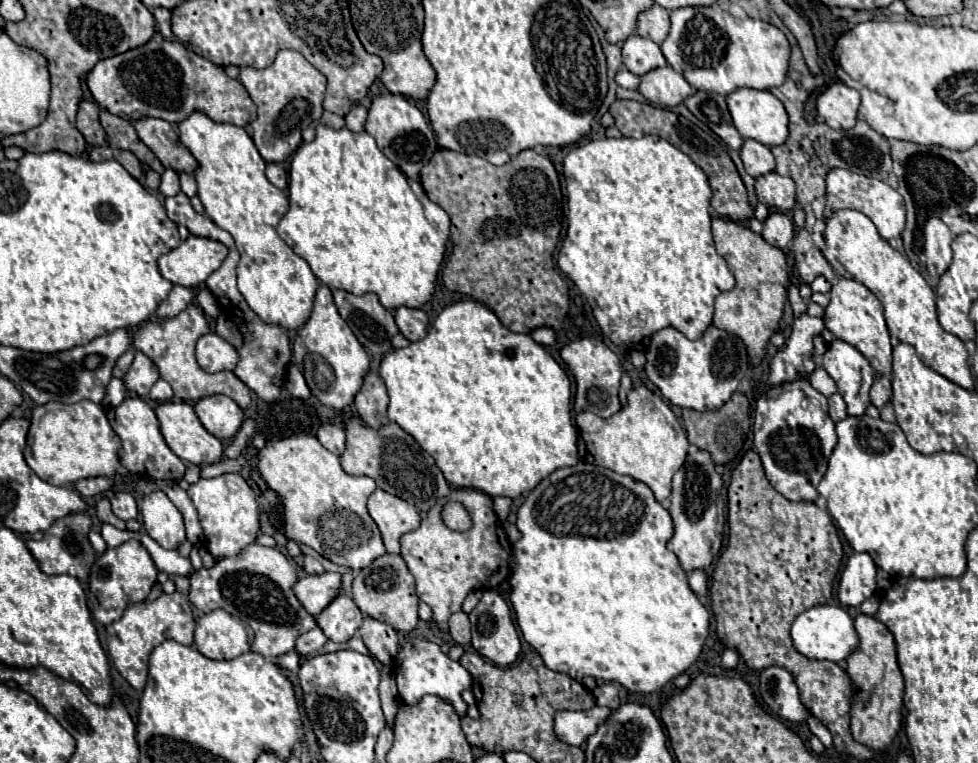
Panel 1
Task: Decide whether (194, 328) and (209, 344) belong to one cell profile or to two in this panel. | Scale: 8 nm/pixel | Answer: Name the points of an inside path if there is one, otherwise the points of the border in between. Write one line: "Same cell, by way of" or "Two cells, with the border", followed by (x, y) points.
Two cells, with the border (213, 330), (211, 333), (198, 339), (195, 348), (196, 361), (206, 373), (233, 372)

